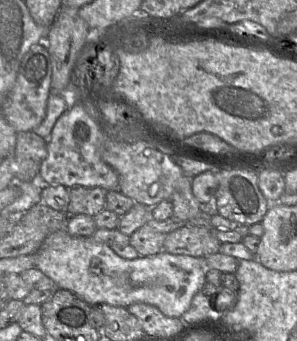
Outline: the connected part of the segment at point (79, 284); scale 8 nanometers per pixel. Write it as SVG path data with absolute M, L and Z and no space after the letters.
M65 229L48 235L35 252L36 268L51 278L59 289L69 290L91 306L109 304L127 308L131 304L145 303L157 307L165 316L181 318L189 309L193 297L206 284L203 260L187 255L174 255L161 251L158 254L128 260L118 256L107 244L92 237L73 237Z

